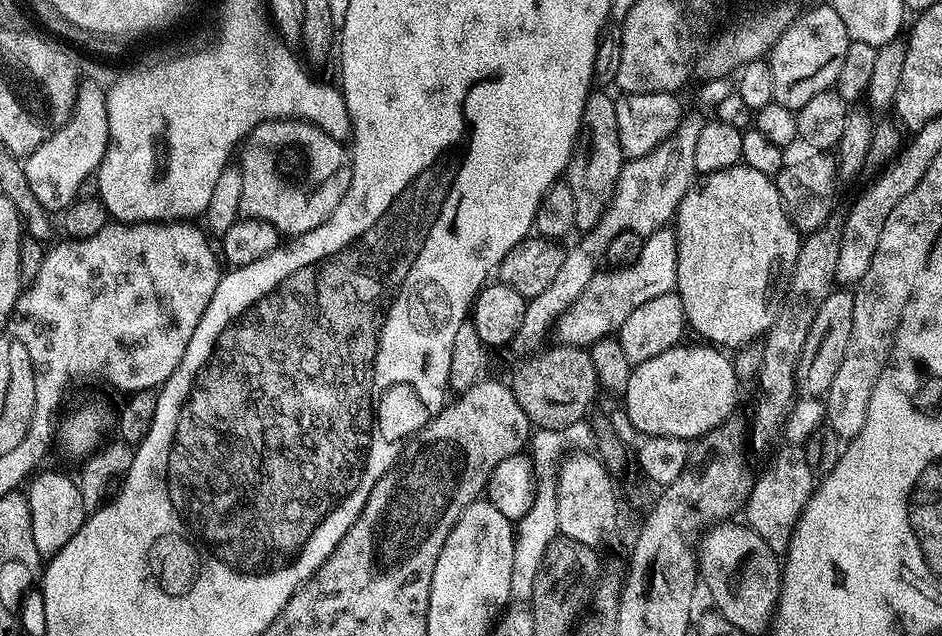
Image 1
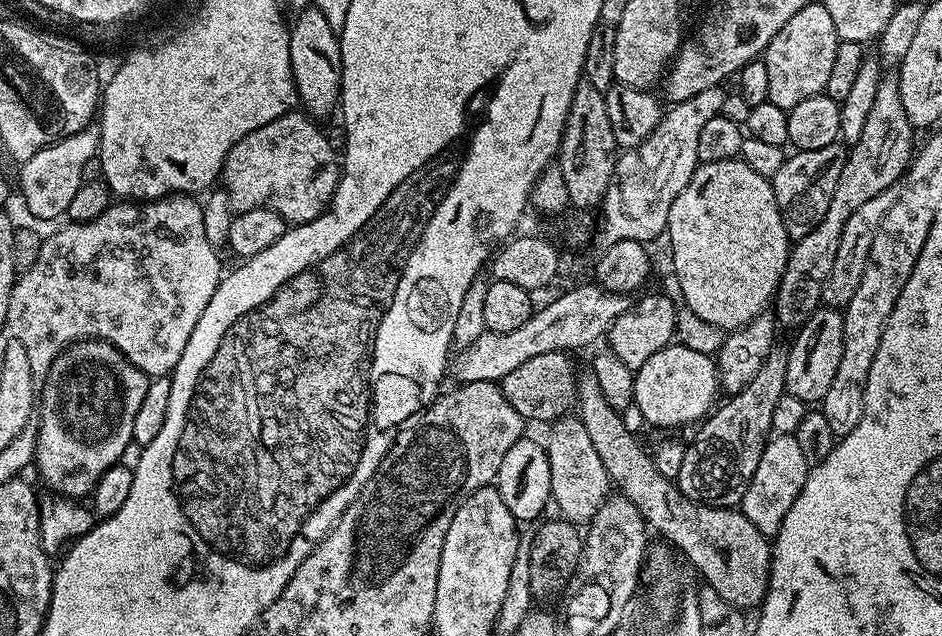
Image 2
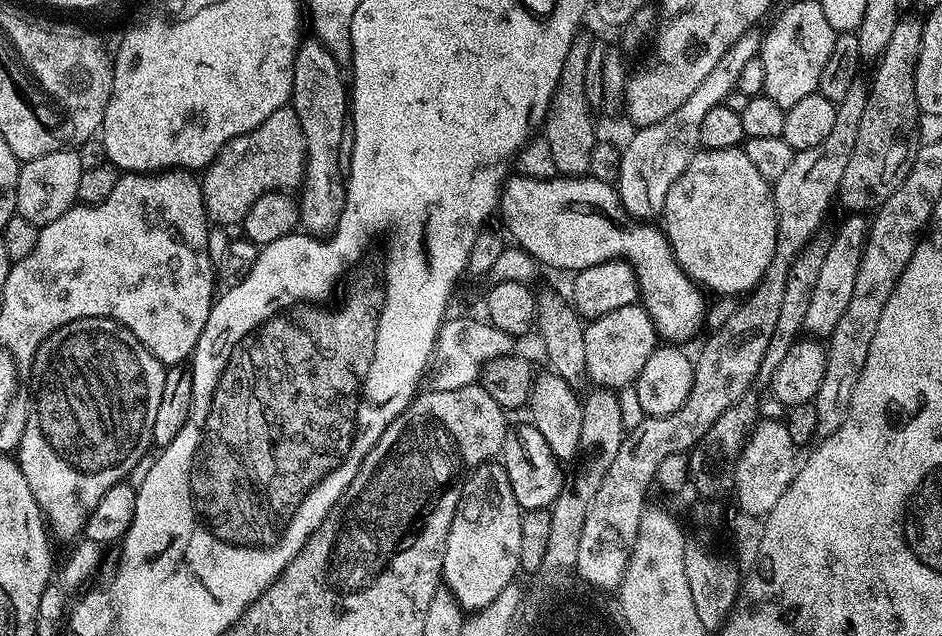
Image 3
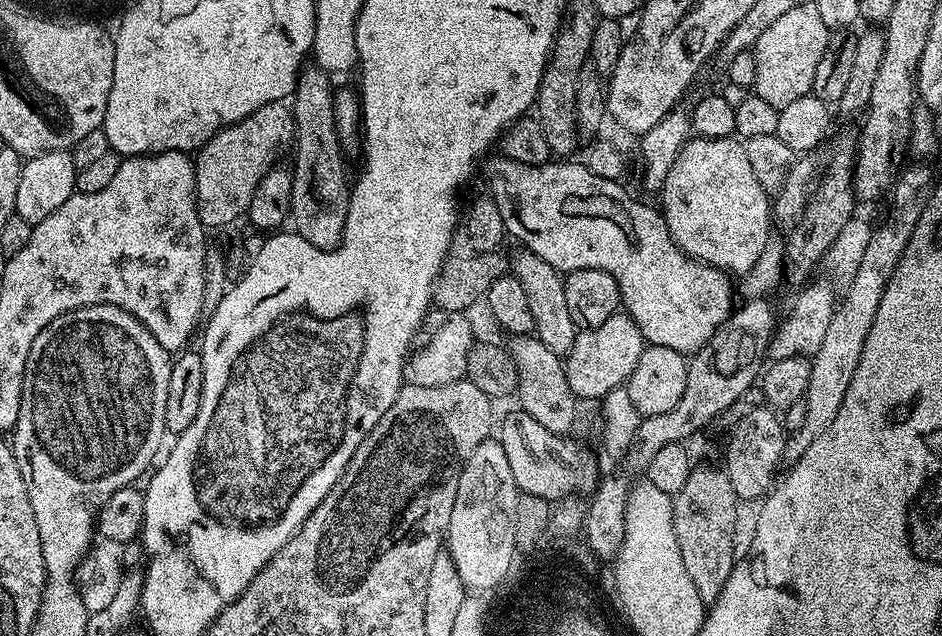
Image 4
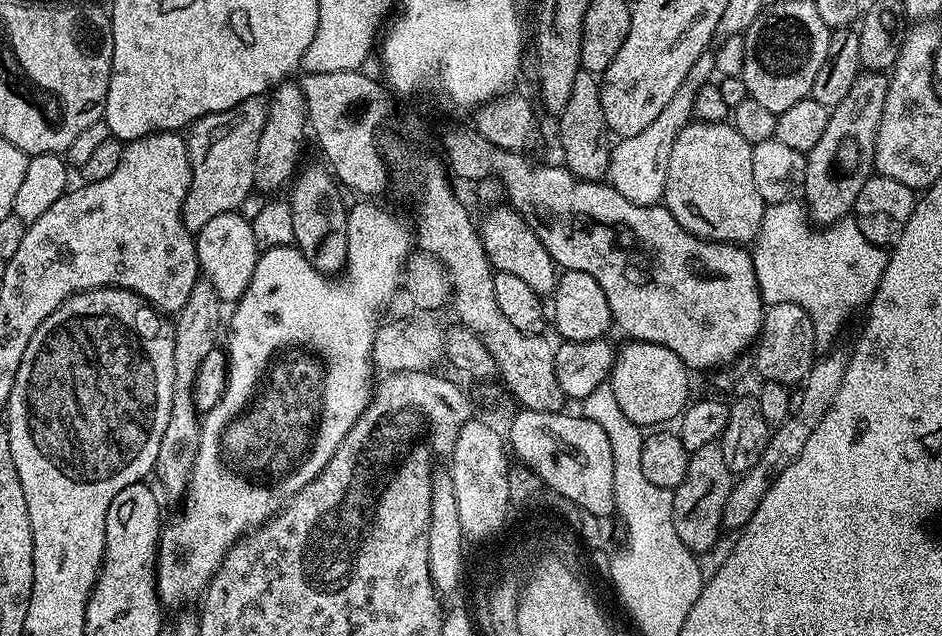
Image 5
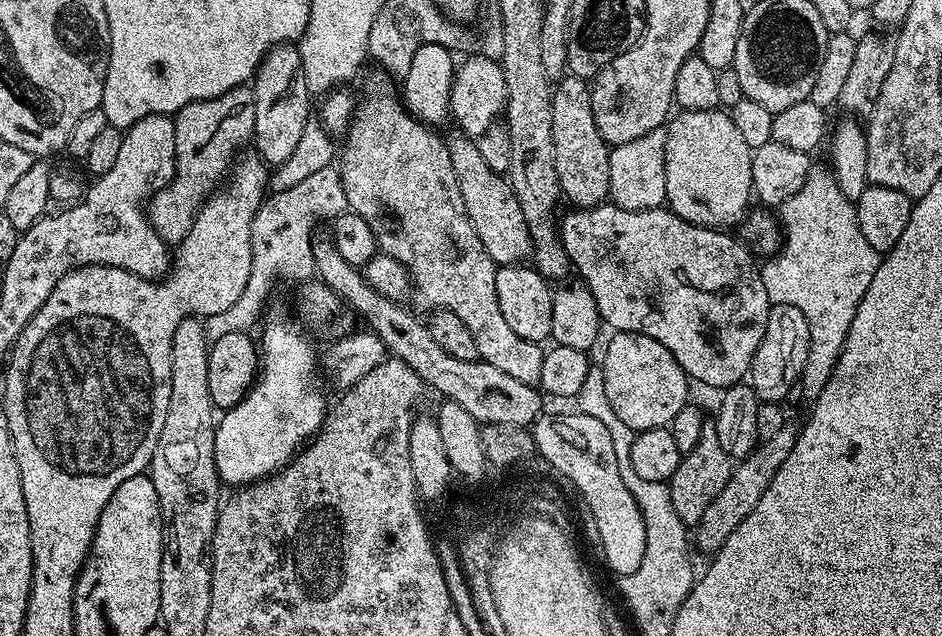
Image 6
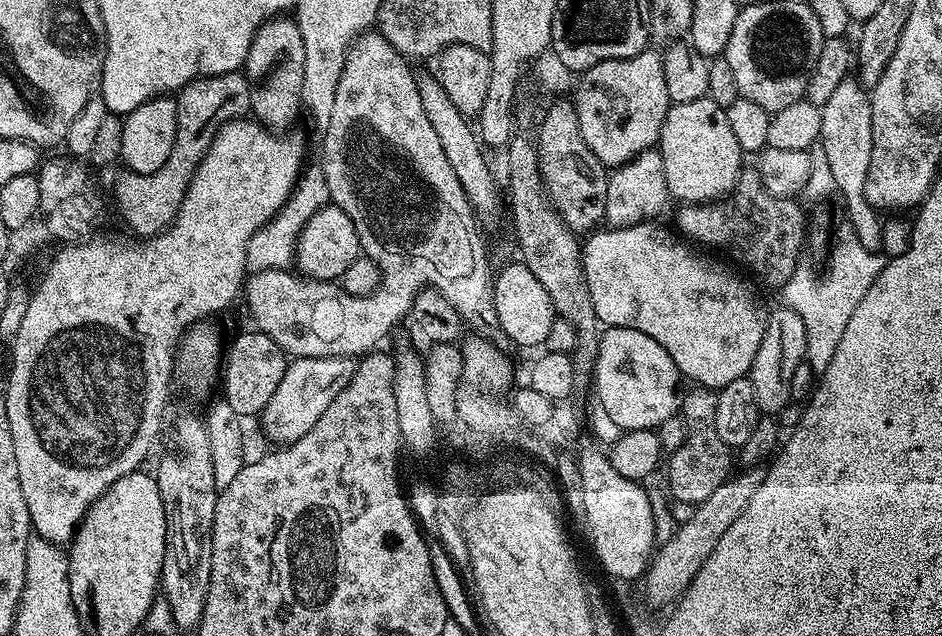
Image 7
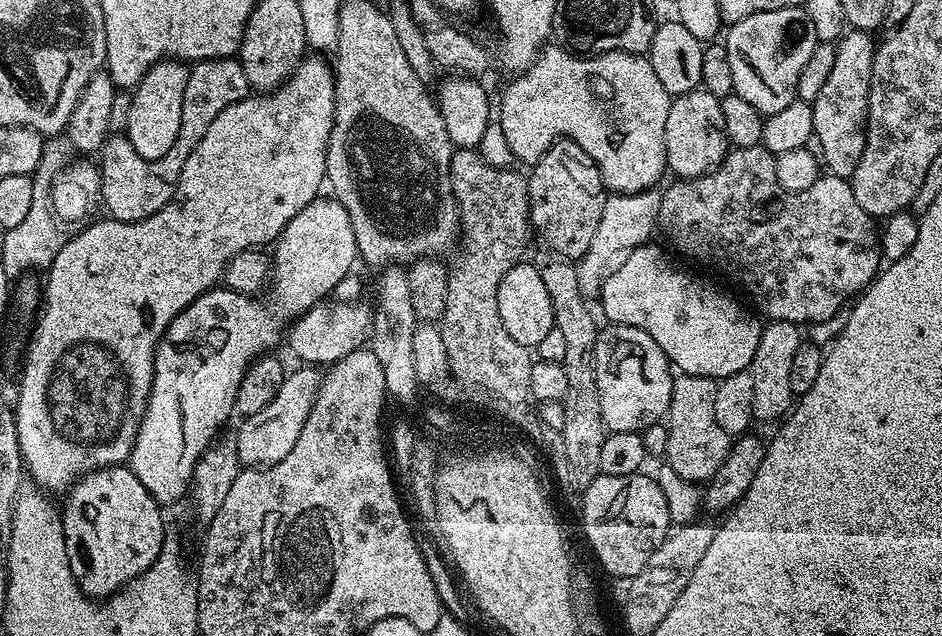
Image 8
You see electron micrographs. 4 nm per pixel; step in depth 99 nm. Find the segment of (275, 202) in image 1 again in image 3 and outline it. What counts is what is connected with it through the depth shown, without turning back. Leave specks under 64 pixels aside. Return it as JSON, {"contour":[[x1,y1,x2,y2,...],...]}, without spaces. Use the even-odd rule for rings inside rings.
{"contour":[[285,106,274,110,262,126,234,138,226,147,212,159,211,164,202,172,202,187,204,189,204,208,208,211,209,221,220,226,228,224,239,225,244,219,244,215,262,198,262,194,267,192,291,193,299,189,304,182,304,163,308,161,308,151,306,150,306,138,302,138,302,126,298,122,298,114,290,106]]}

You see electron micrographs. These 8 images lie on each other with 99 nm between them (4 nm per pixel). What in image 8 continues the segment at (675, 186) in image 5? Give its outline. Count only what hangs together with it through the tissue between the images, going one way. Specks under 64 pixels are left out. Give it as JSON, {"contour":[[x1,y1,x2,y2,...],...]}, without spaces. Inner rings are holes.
{"contour":[[703,87,695,88,675,97,670,106,670,114,666,114,666,162,667,171,673,177,693,180,712,171,730,151,726,122,722,122,722,106,720,97,705,92]]}

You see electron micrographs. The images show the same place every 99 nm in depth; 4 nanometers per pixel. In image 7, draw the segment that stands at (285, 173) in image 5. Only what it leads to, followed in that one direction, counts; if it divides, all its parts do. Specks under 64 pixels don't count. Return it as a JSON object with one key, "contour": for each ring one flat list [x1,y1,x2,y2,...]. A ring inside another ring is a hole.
{"contour":[[281,14,267,20,254,34,248,57,244,60,243,73,248,77,250,86,250,112,264,127,280,134,296,120,296,115,302,112,302,82,306,70,306,46,302,46,302,30,298,30,295,19,291,15]]}

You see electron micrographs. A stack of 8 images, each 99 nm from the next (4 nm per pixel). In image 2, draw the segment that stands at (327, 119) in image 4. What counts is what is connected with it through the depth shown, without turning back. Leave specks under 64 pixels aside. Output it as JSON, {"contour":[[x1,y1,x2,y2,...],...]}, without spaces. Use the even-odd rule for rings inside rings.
{"contour":[[308,6,296,21,291,21,288,41,290,42,292,81,296,84,299,103,304,103,303,111,312,118,321,118,320,116,328,116,331,112,335,113,340,103,340,75,342,74,342,54,337,29,332,28,330,22,326,22,322,10]]}

